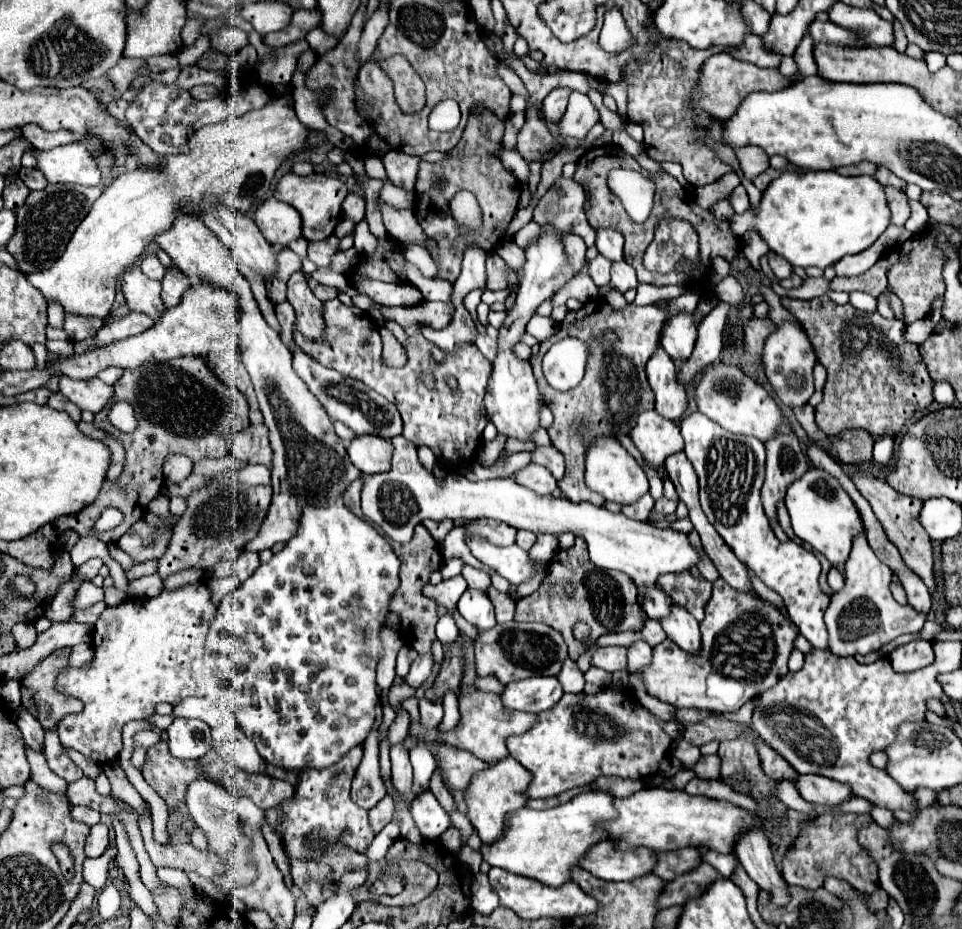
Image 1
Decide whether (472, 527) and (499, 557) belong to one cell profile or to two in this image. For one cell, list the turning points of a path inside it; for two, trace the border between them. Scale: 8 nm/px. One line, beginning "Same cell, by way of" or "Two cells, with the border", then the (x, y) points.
Two cells, with the border (466, 540), (469, 539), (469, 537), (480, 535), (486, 537), (486, 540), (489, 540), (491, 543), (503, 547), (508, 547), (516, 543)

